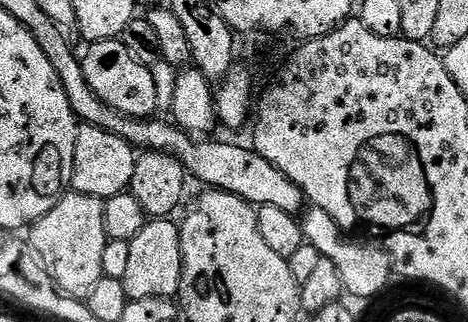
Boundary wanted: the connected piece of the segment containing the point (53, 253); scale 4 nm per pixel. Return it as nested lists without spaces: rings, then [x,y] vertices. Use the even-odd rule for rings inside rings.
[[[67,192],[45,216],[31,223],[25,238],[40,265],[58,291],[71,298],[86,299],[88,292],[103,277],[101,255],[109,241],[105,232],[104,199]]]

